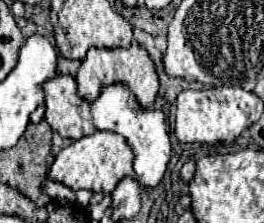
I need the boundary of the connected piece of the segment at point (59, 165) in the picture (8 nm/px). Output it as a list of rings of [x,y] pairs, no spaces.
[[[95,132],[93,136],[85,136],[63,148],[49,168],[49,178],[69,186],[71,190],[85,188],[91,192],[111,194],[115,186],[123,180],[123,176],[131,176],[133,180],[137,180],[133,170],[133,158],[135,154],[131,152],[131,146],[127,144],[127,140],[123,140],[123,136],[115,132]]]

